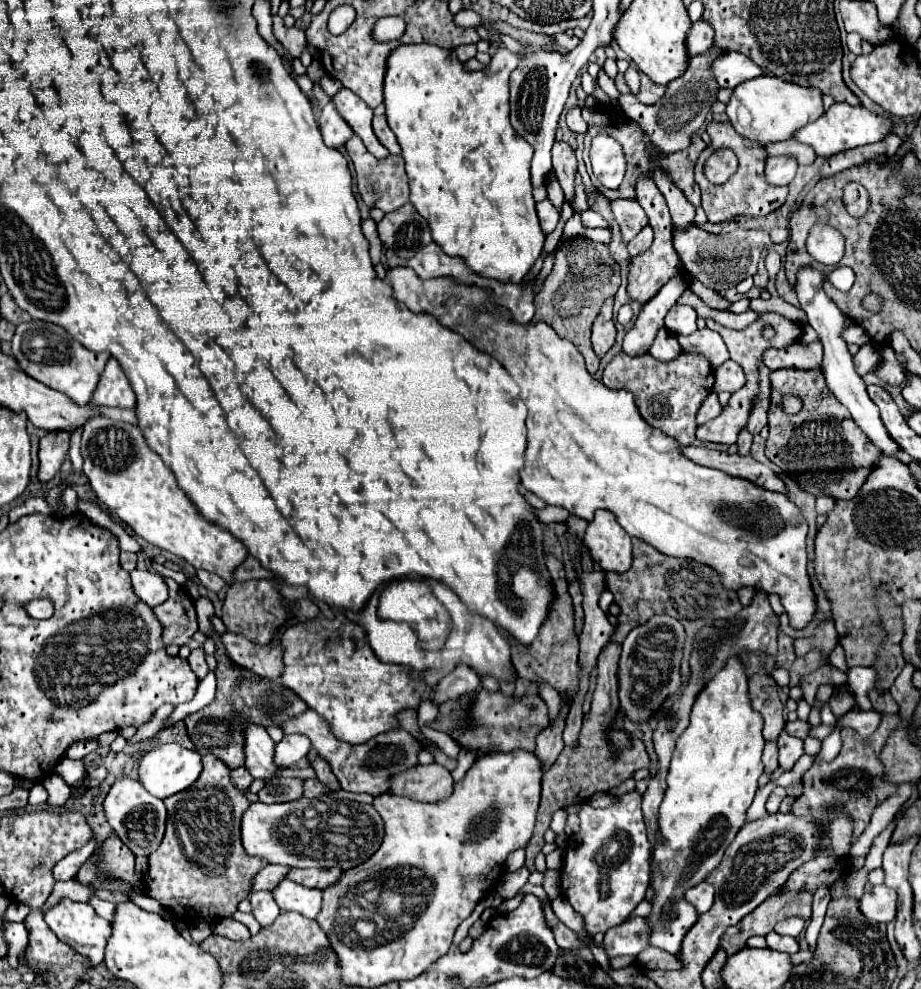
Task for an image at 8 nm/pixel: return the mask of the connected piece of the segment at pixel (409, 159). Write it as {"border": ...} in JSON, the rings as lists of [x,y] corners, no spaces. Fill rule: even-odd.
{"border":[[[412,44],[412,46],[400,46],[396,48],[390,58],[388,58],[388,70],[384,78],[384,104],[386,104],[386,116],[392,132],[396,134],[400,148],[402,148],[402,158],[406,162],[406,174],[410,180],[410,202],[418,210],[418,214],[428,222],[432,230],[432,240],[448,254],[448,256],[458,256],[462,258],[468,268],[474,268],[474,274],[502,280],[502,282],[520,282],[534,264],[534,260],[542,252],[542,240],[538,236],[532,236],[526,240],[526,204],[534,204],[532,198],[532,182],[530,182],[530,160],[532,160],[532,146],[518,138],[510,118],[508,118],[508,78],[510,72],[518,66],[518,56],[512,54],[506,48],[498,48],[498,52],[492,56],[492,62],[478,72],[466,72],[462,62],[456,58],[454,52],[436,48],[432,44]]]}

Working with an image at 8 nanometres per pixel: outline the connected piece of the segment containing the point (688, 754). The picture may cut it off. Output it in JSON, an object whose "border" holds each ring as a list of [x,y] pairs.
{"border":[[[730,658],[696,698],[690,726],[676,740],[668,790],[658,810],[660,840],[652,852],[650,888],[654,896],[652,912],[646,916],[650,920],[650,946],[680,956],[682,936],[698,920],[698,912],[686,902],[684,894],[718,868],[724,850],[744,826],[746,810],[764,772],[762,748],[762,716],[750,706],[746,668]]]}

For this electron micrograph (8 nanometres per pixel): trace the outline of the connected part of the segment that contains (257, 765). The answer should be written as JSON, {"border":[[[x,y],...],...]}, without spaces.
{"border":[[[246,724],[246,768],[254,778],[270,780],[280,774],[282,768],[274,764],[274,740],[262,726]]]}

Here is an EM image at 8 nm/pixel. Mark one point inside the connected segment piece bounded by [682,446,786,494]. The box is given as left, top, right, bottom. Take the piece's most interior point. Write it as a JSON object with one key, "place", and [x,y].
{"place":[746,467]}

